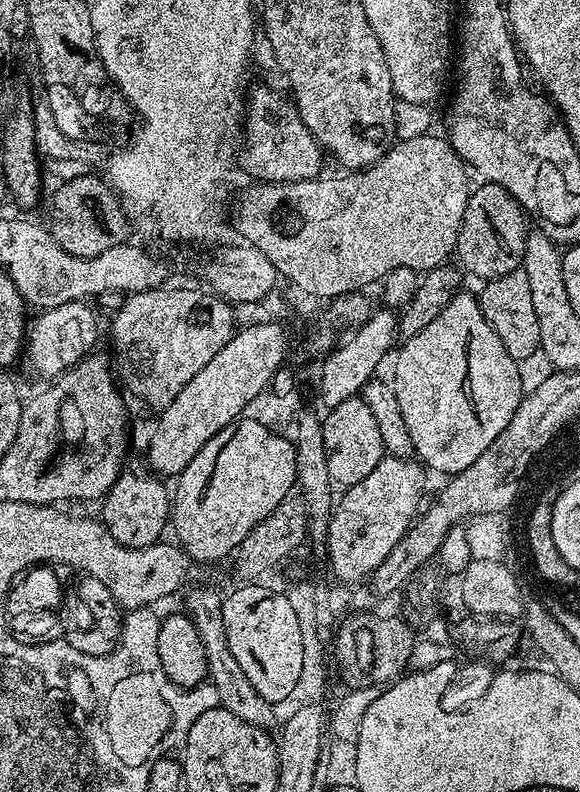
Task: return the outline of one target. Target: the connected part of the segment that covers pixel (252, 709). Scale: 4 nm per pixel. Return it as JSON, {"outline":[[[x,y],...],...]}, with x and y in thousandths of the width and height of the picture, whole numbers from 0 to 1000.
{"outline":[[[326,741],[316,749],[319,753],[314,768],[348,806],[348,817],[355,821],[359,859],[369,866],[369,871],[376,871],[379,893],[397,896],[397,902],[417,907],[417,912],[431,912],[431,917],[445,917],[457,922],[467,920],[467,914],[478,913],[478,895],[466,886],[459,886],[459,881],[452,881],[445,876],[445,871],[438,871],[431,856],[424,856],[417,841],[410,841],[410,831],[403,831],[403,824],[397,822],[397,811],[390,806],[390,785],[383,780],[386,753],[372,749],[366,742],[329,742]]]}

